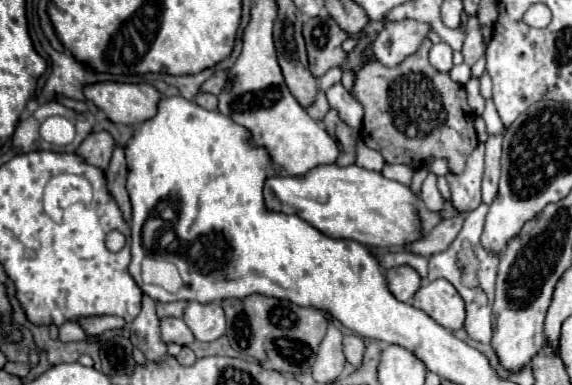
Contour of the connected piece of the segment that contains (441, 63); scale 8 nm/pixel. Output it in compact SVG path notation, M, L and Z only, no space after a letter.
M445 42L434 44L429 51L429 62L437 70L449 72L453 67L453 50Z

